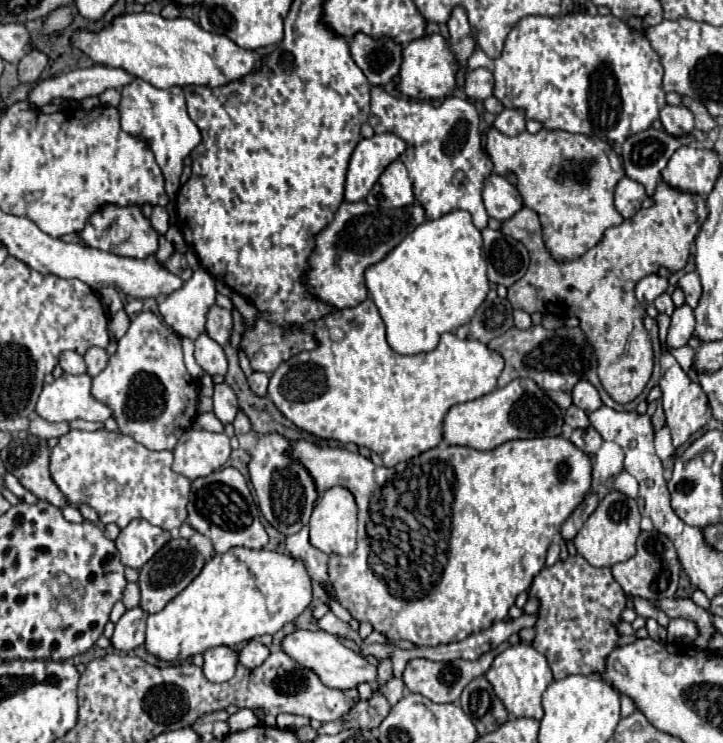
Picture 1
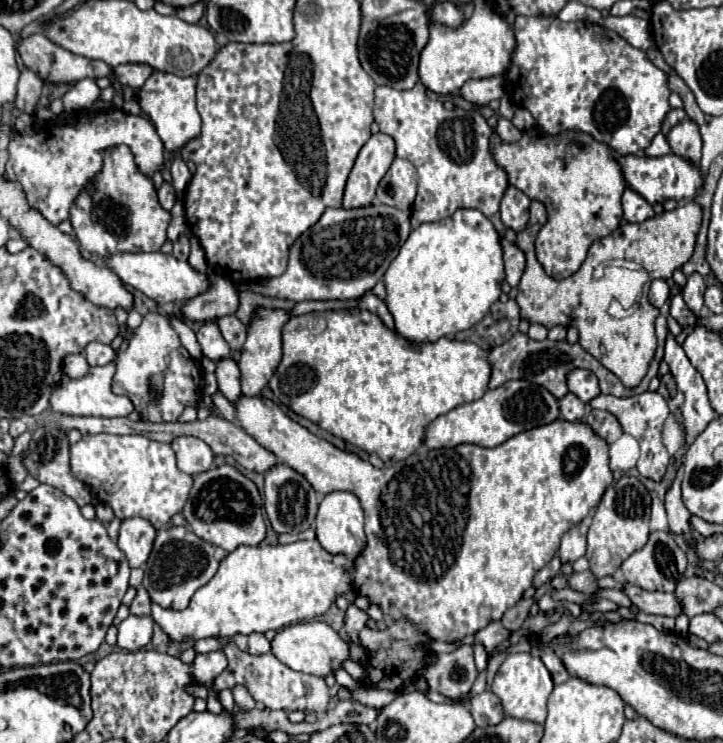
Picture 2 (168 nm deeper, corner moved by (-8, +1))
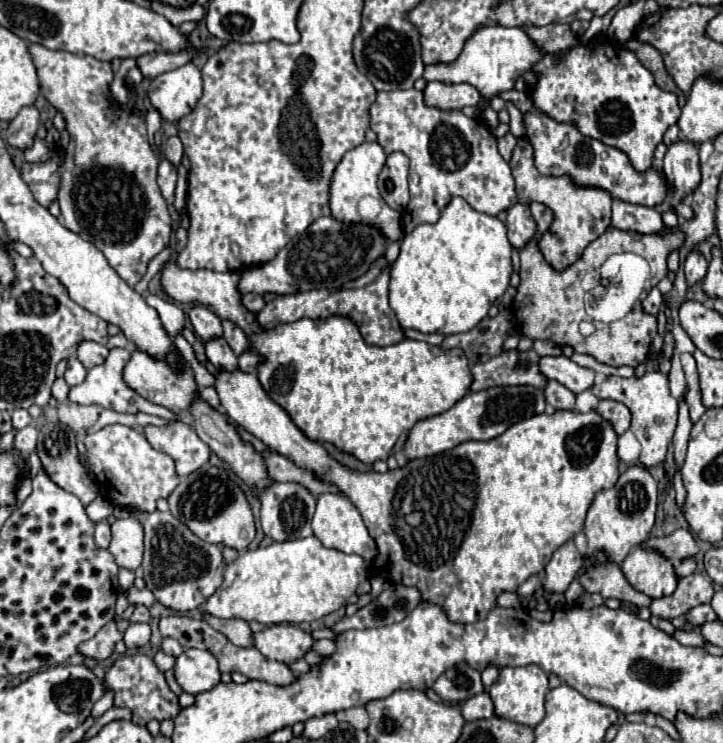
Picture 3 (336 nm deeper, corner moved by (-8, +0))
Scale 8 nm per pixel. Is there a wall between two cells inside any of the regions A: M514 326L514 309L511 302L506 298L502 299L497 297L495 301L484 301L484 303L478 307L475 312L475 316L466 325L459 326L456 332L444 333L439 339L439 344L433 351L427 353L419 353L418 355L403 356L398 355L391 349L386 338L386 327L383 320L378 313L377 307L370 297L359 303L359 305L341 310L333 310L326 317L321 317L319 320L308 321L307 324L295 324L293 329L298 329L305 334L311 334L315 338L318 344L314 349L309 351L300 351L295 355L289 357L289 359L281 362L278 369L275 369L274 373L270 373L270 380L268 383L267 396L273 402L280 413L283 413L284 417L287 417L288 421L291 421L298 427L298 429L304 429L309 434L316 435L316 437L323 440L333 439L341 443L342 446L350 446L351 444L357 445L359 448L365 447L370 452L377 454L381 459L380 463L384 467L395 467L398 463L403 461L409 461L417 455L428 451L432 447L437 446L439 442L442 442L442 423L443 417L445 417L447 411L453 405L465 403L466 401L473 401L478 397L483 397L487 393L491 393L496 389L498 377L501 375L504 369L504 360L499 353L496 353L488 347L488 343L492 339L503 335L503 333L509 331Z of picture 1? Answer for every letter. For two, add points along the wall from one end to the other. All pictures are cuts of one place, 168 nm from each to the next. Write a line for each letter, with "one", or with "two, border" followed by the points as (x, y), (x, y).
A: two, border (453, 333), (459, 338), (475, 338), (487, 344)

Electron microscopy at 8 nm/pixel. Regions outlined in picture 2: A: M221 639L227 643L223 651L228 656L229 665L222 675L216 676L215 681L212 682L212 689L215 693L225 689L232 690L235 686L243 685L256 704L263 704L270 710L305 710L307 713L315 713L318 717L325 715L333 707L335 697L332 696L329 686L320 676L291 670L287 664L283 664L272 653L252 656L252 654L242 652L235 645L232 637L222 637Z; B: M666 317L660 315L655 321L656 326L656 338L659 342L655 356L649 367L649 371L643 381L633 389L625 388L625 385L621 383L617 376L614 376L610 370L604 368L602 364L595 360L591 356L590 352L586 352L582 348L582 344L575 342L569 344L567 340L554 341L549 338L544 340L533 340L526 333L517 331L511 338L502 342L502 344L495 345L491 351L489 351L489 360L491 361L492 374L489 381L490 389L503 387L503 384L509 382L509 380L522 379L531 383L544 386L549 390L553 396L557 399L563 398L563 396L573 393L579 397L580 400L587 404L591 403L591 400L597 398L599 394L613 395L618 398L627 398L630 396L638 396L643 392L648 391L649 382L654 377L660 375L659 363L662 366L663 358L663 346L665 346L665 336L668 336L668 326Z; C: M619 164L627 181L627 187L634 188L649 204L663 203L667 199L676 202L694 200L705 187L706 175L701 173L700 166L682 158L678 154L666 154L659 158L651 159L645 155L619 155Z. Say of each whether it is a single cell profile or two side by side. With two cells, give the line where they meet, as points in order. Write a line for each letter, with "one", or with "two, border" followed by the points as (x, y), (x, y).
A: one
B: two, border (570, 392), (566, 386), (566, 377), (576, 367), (590, 369), (602, 392)
C: one

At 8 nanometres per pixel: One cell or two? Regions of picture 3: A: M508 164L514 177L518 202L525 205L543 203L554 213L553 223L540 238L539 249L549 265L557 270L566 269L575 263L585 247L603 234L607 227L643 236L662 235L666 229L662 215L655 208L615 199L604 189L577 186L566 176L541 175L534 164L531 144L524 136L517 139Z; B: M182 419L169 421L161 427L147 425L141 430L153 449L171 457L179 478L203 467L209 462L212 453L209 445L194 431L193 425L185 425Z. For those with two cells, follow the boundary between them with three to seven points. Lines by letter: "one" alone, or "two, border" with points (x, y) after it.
A: two, border (614, 198), (611, 201), (611, 225)
B: one

